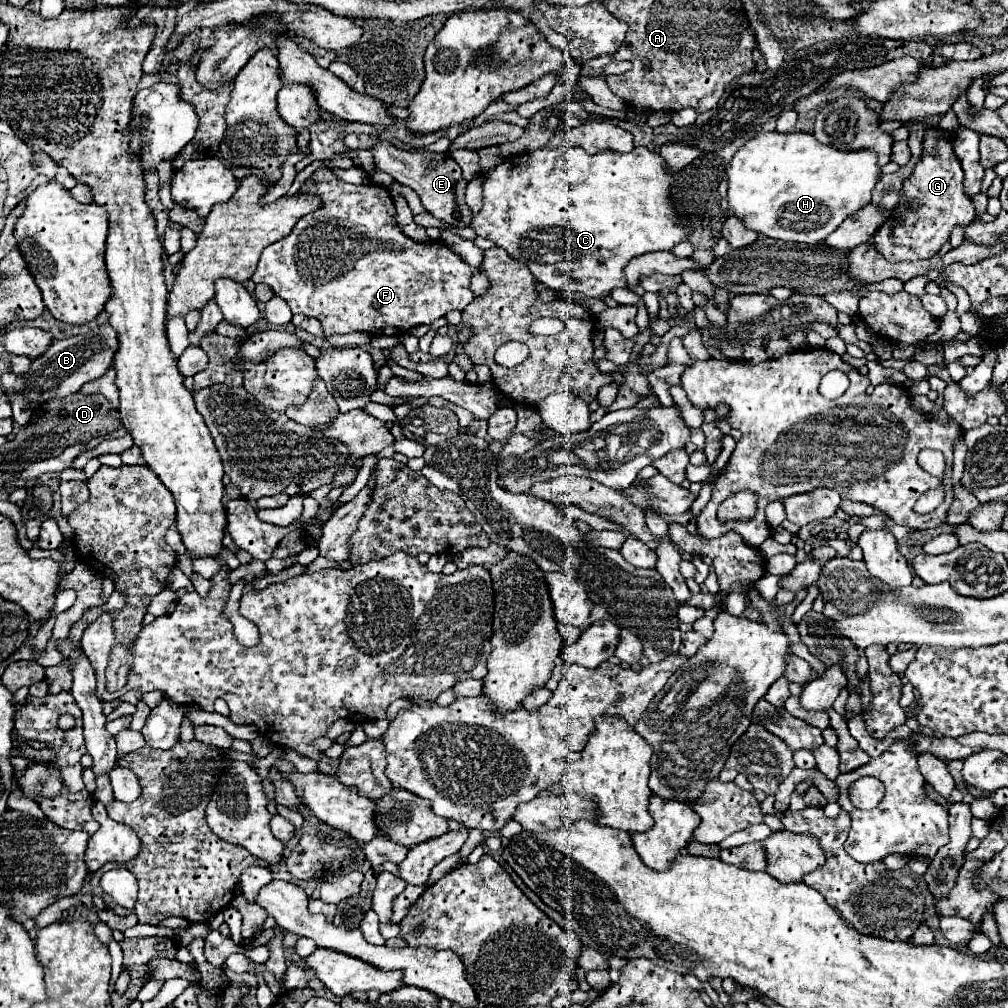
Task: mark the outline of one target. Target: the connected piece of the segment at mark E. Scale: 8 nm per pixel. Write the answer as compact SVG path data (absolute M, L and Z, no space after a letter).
M377 140L369 148L369 152L373 154L375 168L381 170L381 172L387 172L389 176L393 176L393 180L397 180L399 184L413 188L419 194L421 204L435 218L441 218L441 220L445 220L453 226L469 226L471 210L465 204L467 180L463 178L459 164L449 154L437 154L437 152L429 152L429 150L409 152L409 150L395 148L393 144L389 144L385 140Z

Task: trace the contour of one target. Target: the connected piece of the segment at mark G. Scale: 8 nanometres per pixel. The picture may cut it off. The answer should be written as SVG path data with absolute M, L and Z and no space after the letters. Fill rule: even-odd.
M927 130L923 140L923 156L915 164L913 174L903 180L899 204L893 208L893 220L885 222L873 236L873 244L891 262L921 260L931 258L949 240L955 226L967 228L975 220L973 200L965 194L963 168L953 154L951 142L939 130ZM917 198L921 202L919 210L909 210L907 202Z

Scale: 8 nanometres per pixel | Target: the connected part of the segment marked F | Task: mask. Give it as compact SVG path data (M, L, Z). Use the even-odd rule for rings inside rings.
M319 168L315 170L305 182L303 186L299 188L299 194L309 194L309 196L315 196L321 200L321 208L299 218L299 222L293 226L291 234L269 244L263 252L261 252L261 258L259 258L259 266L253 274L253 282L259 284L267 284L275 296L283 298L291 312L293 314L303 314L303 316L313 316L317 318L321 324L323 324L323 330L325 330L325 336L329 338L331 334L349 334L349 332L367 332L367 334L387 334L387 336L403 336L407 334L413 326L421 326L421 324L431 324L433 320L445 316L447 312L451 310L463 310L471 300L473 300L473 292L469 288L469 282L471 282L471 276L473 276L473 268L459 256L451 250L451 246L447 246L445 242L441 240L431 240L431 242L415 242L411 240L409 236L405 236L399 226L395 226L397 222L393 220L393 198L389 194L389 190L385 186L379 186L379 184L361 184L361 186L355 186L355 184L347 184L347 182L341 182L337 180L327 168Z

